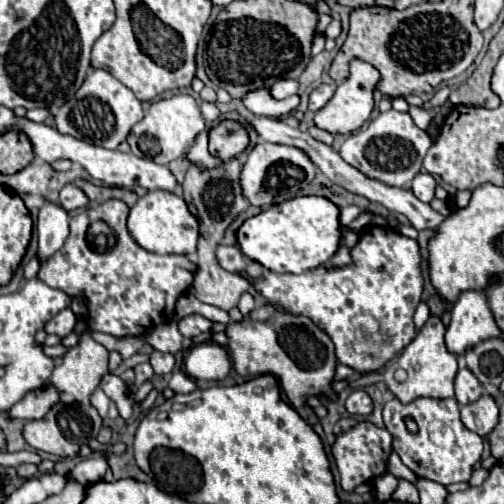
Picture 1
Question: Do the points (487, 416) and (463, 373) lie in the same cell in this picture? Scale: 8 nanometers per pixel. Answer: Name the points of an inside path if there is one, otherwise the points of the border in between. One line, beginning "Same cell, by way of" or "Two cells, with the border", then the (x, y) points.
Two cells, with the border (460, 406), (473, 403), (473, 401), (477, 401), (477, 399), (479, 399), (479, 397), (481, 397), (481, 395), (484, 395), (485, 393)

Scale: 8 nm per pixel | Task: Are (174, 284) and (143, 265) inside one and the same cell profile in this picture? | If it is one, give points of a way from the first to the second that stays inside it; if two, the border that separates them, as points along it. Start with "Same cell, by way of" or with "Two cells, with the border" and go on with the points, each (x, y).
Same cell, by way of (159, 274)

